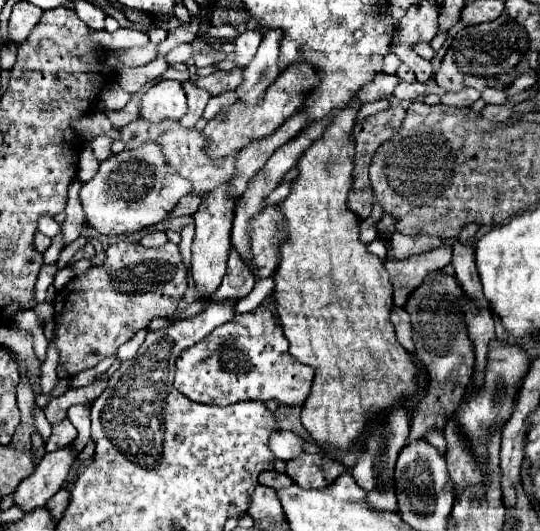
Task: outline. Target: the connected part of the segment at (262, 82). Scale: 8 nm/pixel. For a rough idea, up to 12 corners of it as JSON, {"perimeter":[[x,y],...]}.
{"perimeter":[[279,29],[263,37],[235,89],[239,101],[259,103],[279,75]]}

